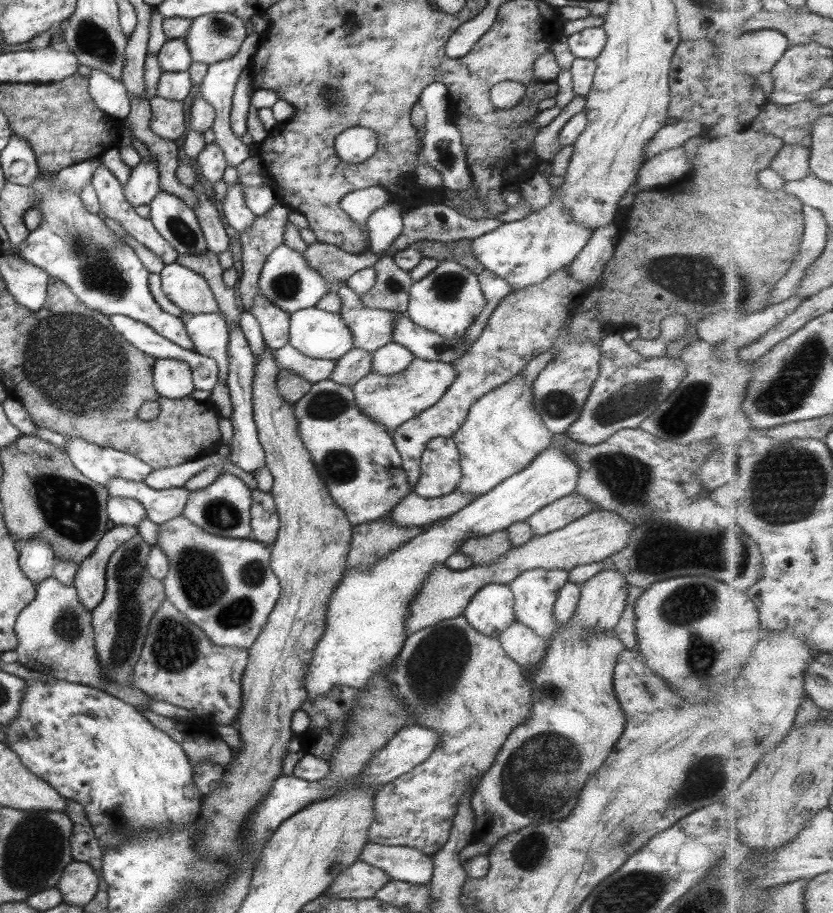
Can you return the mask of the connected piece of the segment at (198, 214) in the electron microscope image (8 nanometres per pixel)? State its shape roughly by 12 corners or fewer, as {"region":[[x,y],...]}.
{"region":[[194,193],[192,211],[207,250],[219,254],[229,244],[219,212],[205,194]]}

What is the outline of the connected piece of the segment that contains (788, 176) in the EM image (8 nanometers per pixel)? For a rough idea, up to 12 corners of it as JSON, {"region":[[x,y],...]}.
{"region":[[784,143],[770,168],[785,181],[809,174],[809,147]]}

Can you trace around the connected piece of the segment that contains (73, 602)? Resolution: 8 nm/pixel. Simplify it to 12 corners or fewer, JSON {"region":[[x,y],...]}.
{"region":[[41,579],[13,625],[21,666],[138,708],[107,680],[76,588]]}

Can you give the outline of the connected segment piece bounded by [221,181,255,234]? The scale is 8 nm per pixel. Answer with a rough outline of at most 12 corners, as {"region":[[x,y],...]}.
{"region":[[239,181],[221,200],[225,222],[241,234],[254,219]]}

